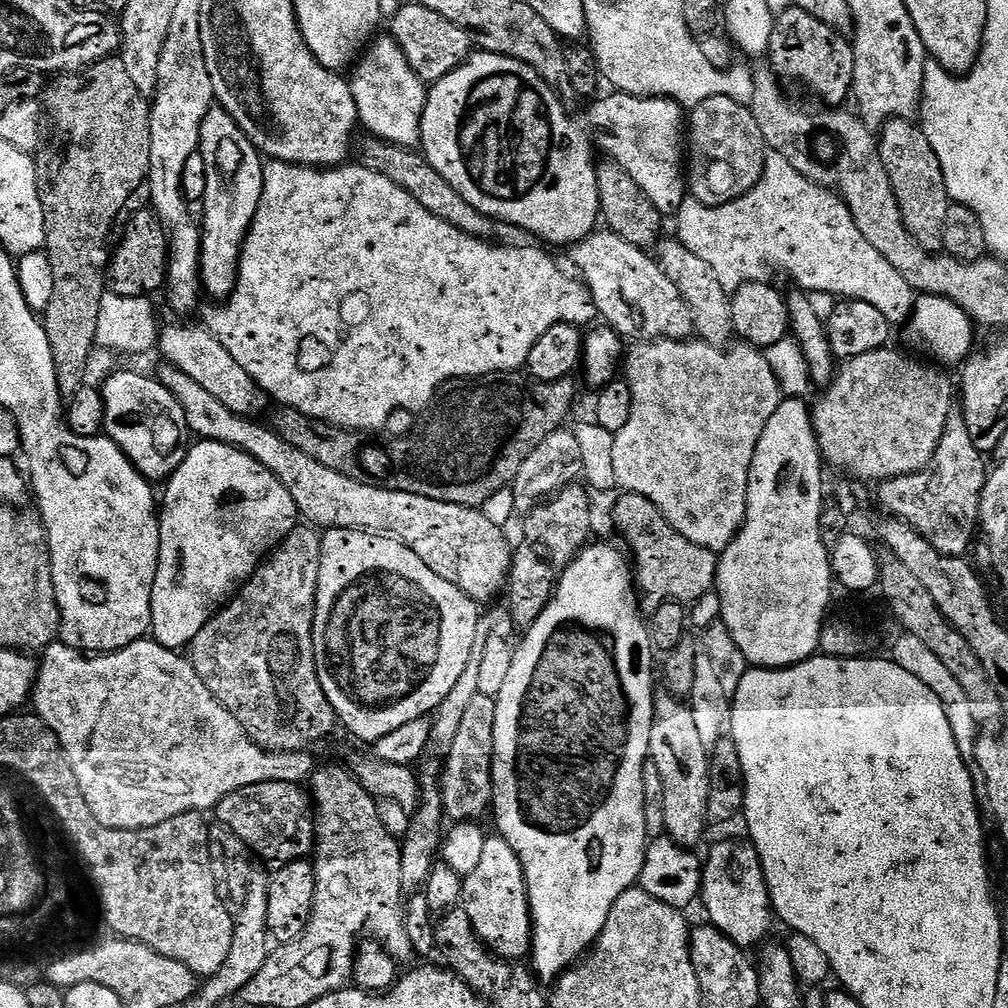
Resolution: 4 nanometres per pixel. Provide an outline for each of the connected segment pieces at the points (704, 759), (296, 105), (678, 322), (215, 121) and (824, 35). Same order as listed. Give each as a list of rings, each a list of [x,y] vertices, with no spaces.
[[[661,691],[654,702],[654,718],[648,747],[650,763],[658,766],[664,783],[665,833],[684,848],[695,849],[704,836],[708,820],[708,799],[712,785],[709,745],[702,742],[691,707],[683,699]]]
[[[305,41],[290,46],[300,52],[300,56],[296,56],[296,70],[306,72],[306,78],[264,78],[264,88],[268,88],[272,112],[276,112],[276,120],[280,120],[280,128],[284,128],[288,144],[292,144],[292,164],[331,170],[343,165],[348,151],[354,148],[352,131],[358,128],[358,117],[352,86],[347,79],[343,80],[339,71],[322,66]]]
[[[610,230],[593,231],[591,236],[571,245],[572,264],[588,287],[603,323],[623,333],[624,320],[644,340],[687,340],[693,335],[692,315],[678,294],[678,286],[666,278],[659,263],[645,249],[626,242]]]
[[[219,106],[211,108],[202,122],[198,151],[205,160],[208,204],[200,233],[200,282],[207,295],[216,296],[212,298],[227,298],[236,289],[240,251],[262,198],[265,161],[229,112]]]
[[[793,6],[786,7],[784,13],[775,17],[776,25],[770,38],[766,56],[771,67],[775,69],[781,77],[789,76],[792,80],[801,80],[810,91],[816,96],[821,96],[825,100],[825,105],[840,106],[844,99],[849,99],[852,90],[852,79],[854,78],[854,50],[851,43],[835,29],[824,25],[818,18],[804,13],[801,9]]]

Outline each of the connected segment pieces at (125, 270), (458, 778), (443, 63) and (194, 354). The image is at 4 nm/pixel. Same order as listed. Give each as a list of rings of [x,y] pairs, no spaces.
[[[141,210],[132,215],[115,245],[106,273],[110,291],[120,296],[151,297],[168,279],[168,231],[156,213]]]
[[[476,696],[466,710],[466,718],[462,718],[462,726],[458,726],[458,738],[447,748],[444,760],[444,772],[440,776],[440,793],[444,799],[444,810],[447,819],[452,822],[476,822],[480,815],[492,806],[492,751],[494,750],[494,714],[496,702],[491,696]]]
[[[418,2],[404,5],[394,16],[390,24],[390,34],[403,50],[407,62],[417,75],[426,82],[438,81],[452,73],[460,64],[471,57],[474,49],[473,33],[466,31],[452,22],[447,22],[442,15],[427,10]]]
[[[172,324],[159,333],[158,352],[165,356],[167,363],[171,367],[182,370],[198,386],[202,386],[213,398],[218,398],[226,410],[234,410],[234,414],[247,416],[249,418],[259,417],[259,412],[263,410],[266,397],[264,391],[257,386],[254,378],[234,362],[230,350],[214,338],[214,334],[209,332],[207,327],[196,324]]]

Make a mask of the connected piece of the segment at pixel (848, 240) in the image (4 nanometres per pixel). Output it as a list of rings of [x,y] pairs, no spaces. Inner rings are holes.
[[[769,151],[764,158],[764,173],[759,182],[756,183],[750,191],[742,198],[738,198],[729,204],[723,204],[717,208],[706,206],[697,200],[686,198],[682,202],[679,212],[674,217],[676,223],[675,235],[686,246],[686,250],[691,250],[694,254],[698,254],[698,258],[702,258],[702,262],[707,262],[712,269],[714,275],[718,277],[718,282],[722,282],[722,290],[726,290],[729,294],[737,292],[744,284],[750,282],[758,282],[763,280],[765,282],[771,281],[772,275],[775,272],[785,272],[790,279],[793,280],[797,289],[803,290],[809,294],[817,294],[816,292],[825,292],[828,296],[836,296],[835,298],[843,298],[846,300],[857,300],[858,302],[870,302],[870,306],[875,306],[886,317],[889,324],[893,326],[903,325],[905,321],[911,317],[912,306],[914,303],[914,291],[907,284],[906,279],[902,278],[902,274],[887,262],[886,258],[874,250],[873,246],[866,241],[862,236],[858,226],[855,225],[854,218],[850,214],[850,210],[840,199],[839,195],[833,189],[823,188],[814,182],[810,182],[810,178],[802,178],[802,174],[798,174],[798,170],[794,170],[794,166],[790,166],[790,162],[786,162],[786,158],[782,158],[782,154]]]

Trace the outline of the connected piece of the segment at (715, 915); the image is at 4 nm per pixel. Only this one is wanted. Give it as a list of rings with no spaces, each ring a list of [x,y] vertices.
[[[726,840],[714,845],[703,869],[701,897],[709,923],[743,948],[751,948],[764,939],[772,928],[772,920],[774,924],[774,908],[760,855],[751,841]]]

